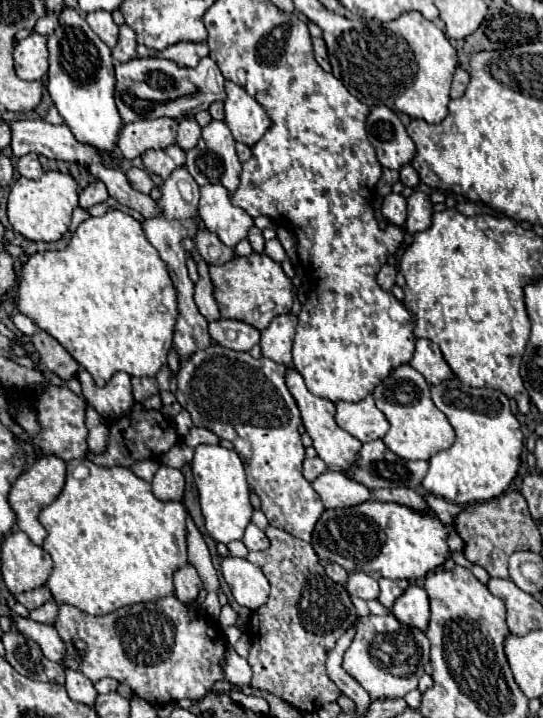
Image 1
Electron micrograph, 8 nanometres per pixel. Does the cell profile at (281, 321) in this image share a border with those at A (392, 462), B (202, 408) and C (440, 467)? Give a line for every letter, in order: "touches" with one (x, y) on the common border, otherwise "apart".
A: apart
B: touches (276, 361)
C: apart

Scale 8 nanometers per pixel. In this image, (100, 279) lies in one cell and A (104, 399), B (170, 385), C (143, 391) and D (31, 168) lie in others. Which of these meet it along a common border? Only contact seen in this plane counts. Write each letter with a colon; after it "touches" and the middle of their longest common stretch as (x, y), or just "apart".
A: touches (108, 380)
B: touches (160, 369)
C: touches (143, 376)
D: apart

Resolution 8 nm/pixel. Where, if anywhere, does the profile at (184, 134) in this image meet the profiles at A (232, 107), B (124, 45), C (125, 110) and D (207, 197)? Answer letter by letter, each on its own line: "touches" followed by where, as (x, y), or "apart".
A: apart
B: apart
C: touches (185, 116)
D: apart

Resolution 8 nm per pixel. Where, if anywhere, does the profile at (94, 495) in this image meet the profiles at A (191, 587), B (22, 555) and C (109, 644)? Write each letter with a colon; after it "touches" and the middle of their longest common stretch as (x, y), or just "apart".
A: touches (173, 577)
B: touches (52, 563)
C: touches (115, 609)

